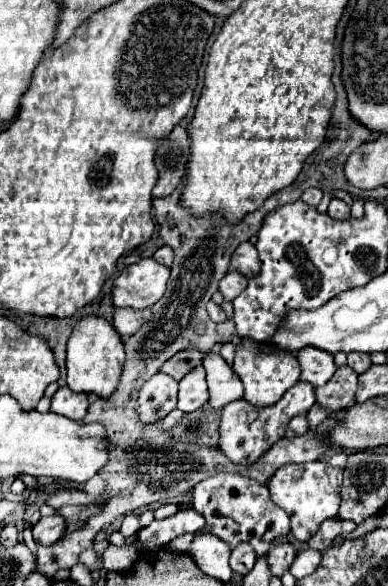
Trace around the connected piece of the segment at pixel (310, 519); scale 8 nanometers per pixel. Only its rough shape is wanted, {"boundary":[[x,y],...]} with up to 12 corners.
{"boundary":[[315,460],[281,466],[271,500],[307,542],[341,504],[343,468]]}

